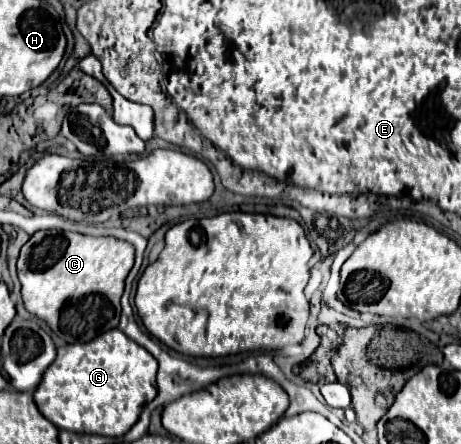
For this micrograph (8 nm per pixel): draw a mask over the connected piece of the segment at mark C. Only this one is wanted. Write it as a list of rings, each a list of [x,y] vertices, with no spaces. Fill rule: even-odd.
[[[38,231],[22,247],[18,257],[18,277],[22,283],[22,299],[26,309],[62,337],[66,343],[86,343],[98,335],[116,329],[120,319],[120,297],[124,293],[124,281],[134,265],[134,247],[116,237],[88,237],[72,231]]]

